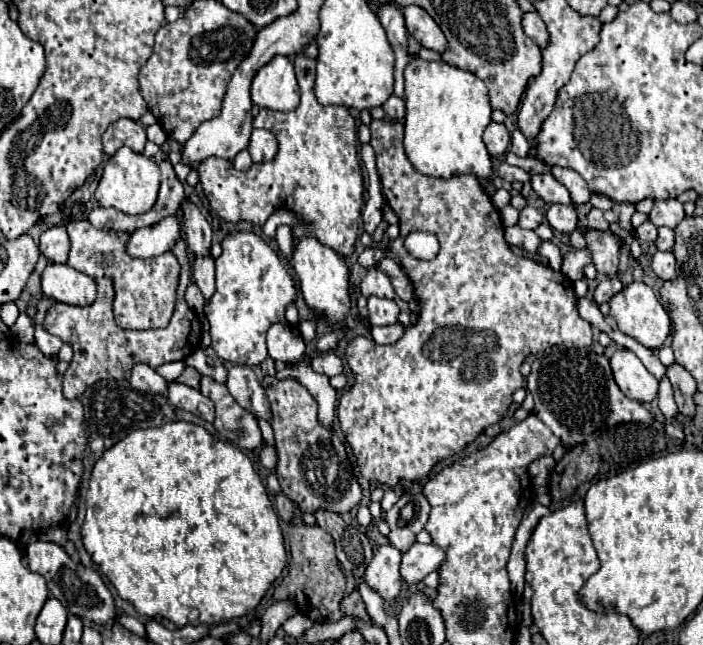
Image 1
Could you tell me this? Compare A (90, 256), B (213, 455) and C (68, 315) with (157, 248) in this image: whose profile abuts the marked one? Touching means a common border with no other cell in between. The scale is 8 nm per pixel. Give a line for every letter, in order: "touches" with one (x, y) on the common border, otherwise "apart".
A: touches (139, 257)
B: apart
C: touches (174, 244)

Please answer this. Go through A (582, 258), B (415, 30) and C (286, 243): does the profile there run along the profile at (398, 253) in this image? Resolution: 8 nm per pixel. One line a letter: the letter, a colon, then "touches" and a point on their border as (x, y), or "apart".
A: touches (566, 276)
B: apart
C: apart

